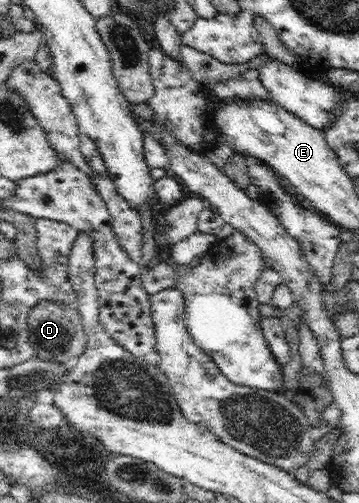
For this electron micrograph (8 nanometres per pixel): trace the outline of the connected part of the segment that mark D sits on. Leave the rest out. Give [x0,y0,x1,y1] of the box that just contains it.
[27,300,87,364]

